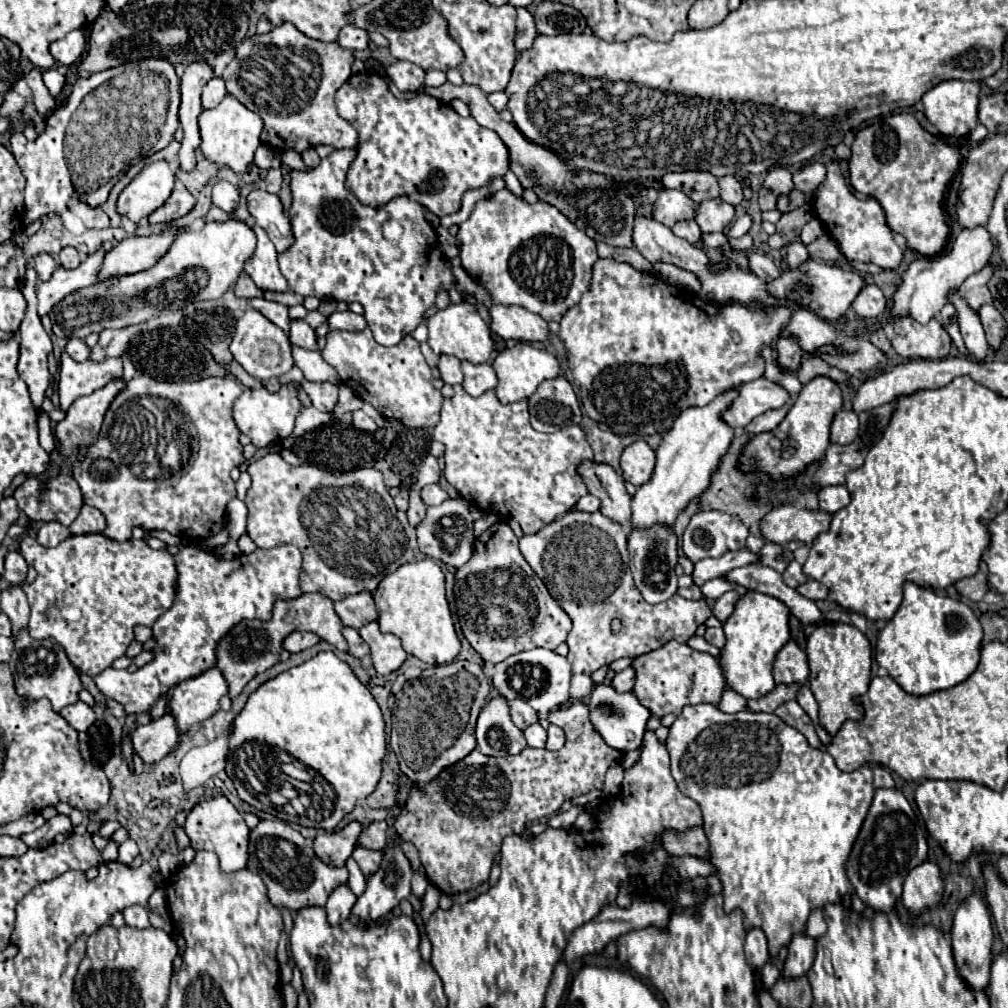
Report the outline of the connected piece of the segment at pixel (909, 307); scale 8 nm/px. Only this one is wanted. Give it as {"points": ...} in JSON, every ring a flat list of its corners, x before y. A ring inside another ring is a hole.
{"points":[[973,227,973,229,963,229,951,249,947,253,935,255,935,257,919,257,915,259,907,271,901,275,901,283,897,285,893,297,891,297,891,309,889,313,899,319,899,317,913,317,919,323,929,323,933,317,939,315,945,303,949,303,947,295,955,291,969,275,979,273,991,259,993,255,993,239,985,227]]}

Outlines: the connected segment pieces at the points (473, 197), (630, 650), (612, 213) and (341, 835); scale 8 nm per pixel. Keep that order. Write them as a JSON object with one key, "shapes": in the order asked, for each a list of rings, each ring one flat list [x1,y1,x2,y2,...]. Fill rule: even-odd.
{"shapes":[[[481,187,481,189,475,189,475,191,467,191,467,195,463,197,463,205,461,205,461,209,459,209,457,213,453,213,453,215,443,217,443,219,441,219,441,227,449,229,451,225,459,225,459,223,463,223,463,221,471,215,471,211,475,209,475,203,481,201,481,199,487,195,487,189,489,189,489,187]],[[571,509,535,535,523,535,519,539,521,555,573,621,573,629,567,637,567,659,573,675,589,675,615,659,649,653,671,639,687,643,687,639,695,635,695,629,711,617,707,599,687,601,681,595,673,595,663,603,649,605,639,595,629,569,629,531,631,525,619,525,599,511,583,513],[613,619,621,621,619,633,611,631]],[[443,83,441,87,423,87,425,93,433,95,435,99,449,103,451,99,461,99,469,105,471,115,475,117,475,121,487,129,493,129,503,143,509,147,511,153,511,171,517,175,519,183,525,189,533,189,537,193,537,197,545,203,555,205,563,215,567,215,577,227,581,227,591,239,595,241,603,241,607,245,613,247,633,247,633,215,635,215,635,207,633,207,633,199,625,193,619,191,619,187,613,183,613,179,599,175,599,173,591,173,591,171,581,171,581,169,573,169,569,165,565,165,555,153,551,153,549,149,529,141,517,127,515,123,507,123,499,117,499,113,495,111,495,107,487,101,487,95,483,89,475,87,475,85,453,85,453,83]],[[351,821,339,831,319,831,315,837,315,855,331,867,343,867,351,857,361,831,363,825,359,821]]]}

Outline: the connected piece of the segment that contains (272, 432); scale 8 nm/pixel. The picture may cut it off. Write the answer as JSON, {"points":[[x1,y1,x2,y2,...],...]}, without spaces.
{"points":[[293,383,283,385,281,391,275,393,275,395,269,393,265,387,257,389,257,391,255,389,245,389,241,393,241,397,235,401,233,417,235,417,235,423,237,423,239,431,251,437,251,443,255,443,257,447,267,447,275,439,283,441,285,437,291,435,291,431,295,427,295,419,301,413,301,407,303,405,297,399,297,391,295,391]]}

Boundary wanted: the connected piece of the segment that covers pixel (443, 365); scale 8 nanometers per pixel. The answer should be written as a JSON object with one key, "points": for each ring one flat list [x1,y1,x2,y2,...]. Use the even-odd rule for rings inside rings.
{"points":[[441,355,439,357,439,371,441,371,441,379,449,385,457,385,463,383,463,373,459,367,459,359,455,359,453,355]]}

